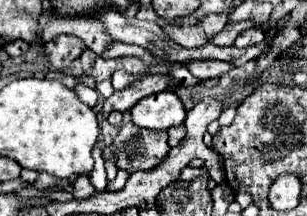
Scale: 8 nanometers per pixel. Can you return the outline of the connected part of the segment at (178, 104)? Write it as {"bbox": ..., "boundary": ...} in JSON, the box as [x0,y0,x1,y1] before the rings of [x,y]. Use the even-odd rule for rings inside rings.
{"bbox":[130,91,186,131],"boundary":[[[160,91],[140,99],[130,109],[130,113],[132,113],[132,121],[138,127],[156,129],[156,131],[166,131],[170,127],[176,127],[184,123],[186,117],[186,109],[182,101],[172,91]]]}

